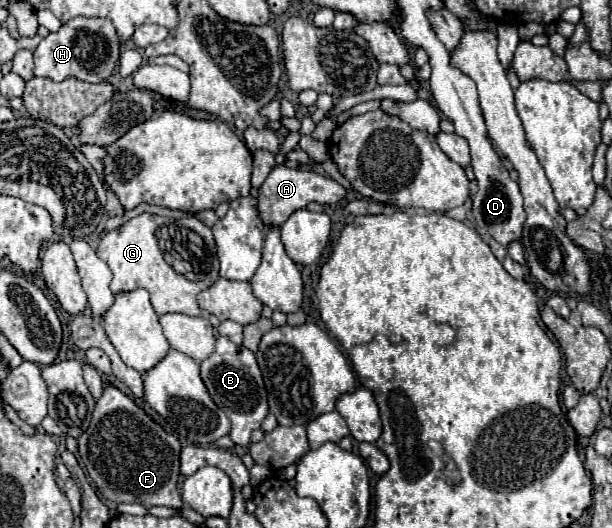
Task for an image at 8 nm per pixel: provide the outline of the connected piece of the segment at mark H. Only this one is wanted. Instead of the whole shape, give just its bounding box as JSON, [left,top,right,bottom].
[34,16,122,84]

